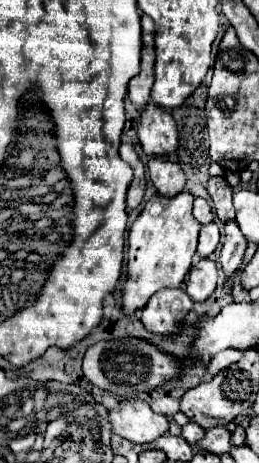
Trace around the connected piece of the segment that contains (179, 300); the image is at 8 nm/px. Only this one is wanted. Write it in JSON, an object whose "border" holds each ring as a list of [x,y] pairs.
{"border":[[[161,289],[151,297],[139,319],[155,335],[175,335],[191,309],[193,301],[183,289]]]}

